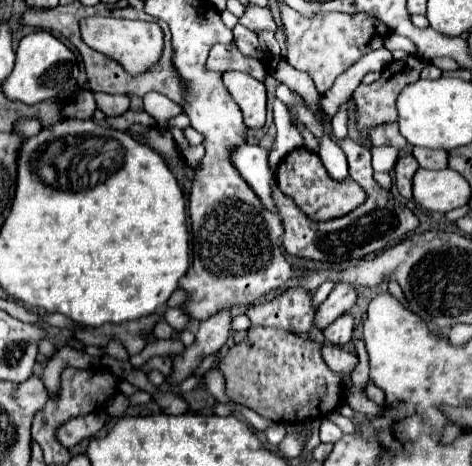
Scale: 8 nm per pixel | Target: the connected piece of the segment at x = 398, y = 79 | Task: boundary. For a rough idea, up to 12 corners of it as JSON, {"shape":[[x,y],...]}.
{"shape":[[407,56],[353,92],[361,132],[397,120],[397,96],[427,66]]}

